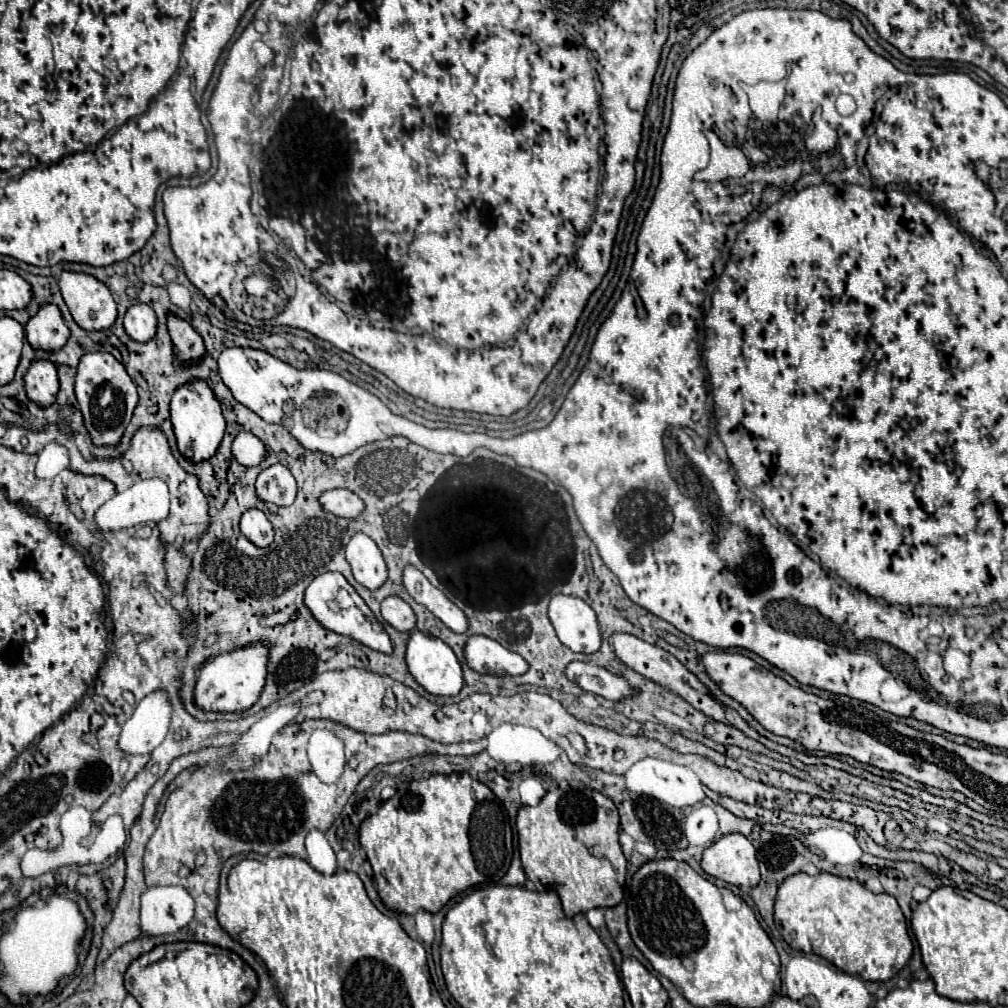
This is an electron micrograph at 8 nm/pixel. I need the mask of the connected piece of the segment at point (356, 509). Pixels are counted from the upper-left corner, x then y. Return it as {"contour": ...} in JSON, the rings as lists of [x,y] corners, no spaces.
{"contour":[[[328,490],[318,500],[326,512],[338,518],[354,520],[364,510],[364,502],[350,490]]]}

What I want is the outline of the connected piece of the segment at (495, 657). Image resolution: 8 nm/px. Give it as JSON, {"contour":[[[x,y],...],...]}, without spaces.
{"contour":[[[472,636],[464,648],[468,668],[492,676],[516,676],[528,670],[526,660],[488,636]]]}

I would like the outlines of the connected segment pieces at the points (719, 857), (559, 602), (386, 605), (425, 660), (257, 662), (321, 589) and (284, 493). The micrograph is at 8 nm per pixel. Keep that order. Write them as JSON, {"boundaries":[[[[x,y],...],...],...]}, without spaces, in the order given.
{"boundaries":[[[[724,834],[702,854],[702,870],[740,888],[752,888],[760,880],[756,850],[742,834]]],[[[558,594],[550,600],[550,622],[564,646],[592,654],[600,648],[600,630],[594,610],[580,598]]],[[[398,596],[384,598],[382,618],[400,632],[410,632],[410,630],[414,630],[414,624],[416,624],[416,616],[414,616],[412,608]]],[[[414,630],[410,634],[408,648],[406,648],[406,664],[408,664],[408,670],[414,676],[414,680],[430,694],[456,696],[460,692],[460,688],[462,688],[464,680],[462,680],[460,662],[456,658],[456,654],[452,652],[452,648],[448,644],[444,644],[440,638],[434,638],[430,634]]],[[[252,642],[248,646],[236,648],[232,652],[224,652],[210,660],[194,688],[196,704],[206,712],[244,712],[258,700],[264,680],[266,680],[266,664],[268,664],[268,644]]],[[[326,572],[322,576],[316,576],[306,592],[304,592],[304,604],[308,606],[308,610],[312,612],[312,616],[328,630],[336,632],[336,634],[342,634],[342,636],[348,636],[372,650],[378,650],[378,652],[384,652],[384,654],[390,654],[392,652],[392,642],[390,642],[390,636],[386,634],[384,626],[376,620],[374,626],[370,622],[370,618],[374,618],[372,610],[366,606],[366,602],[356,594],[356,590],[346,582],[346,578],[342,574],[334,574],[334,572]]],[[[274,464],[258,474],[256,496],[266,504],[290,506],[296,498],[296,480],[286,466]]]]}

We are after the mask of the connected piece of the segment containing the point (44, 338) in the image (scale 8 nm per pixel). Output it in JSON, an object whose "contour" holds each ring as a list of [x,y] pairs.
{"contour":[[[48,304],[38,310],[34,318],[26,324],[26,338],[34,350],[60,350],[70,338],[60,310],[54,304]]]}

